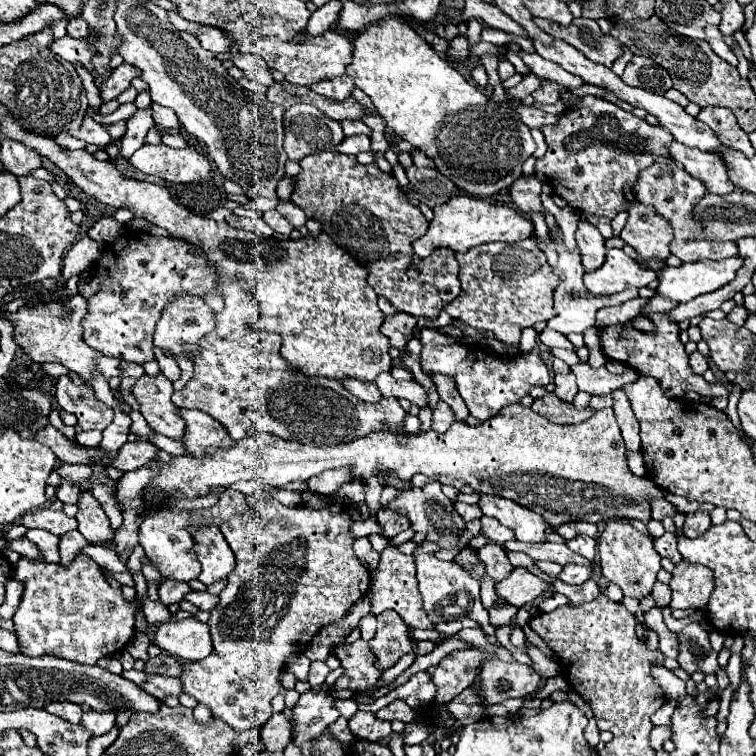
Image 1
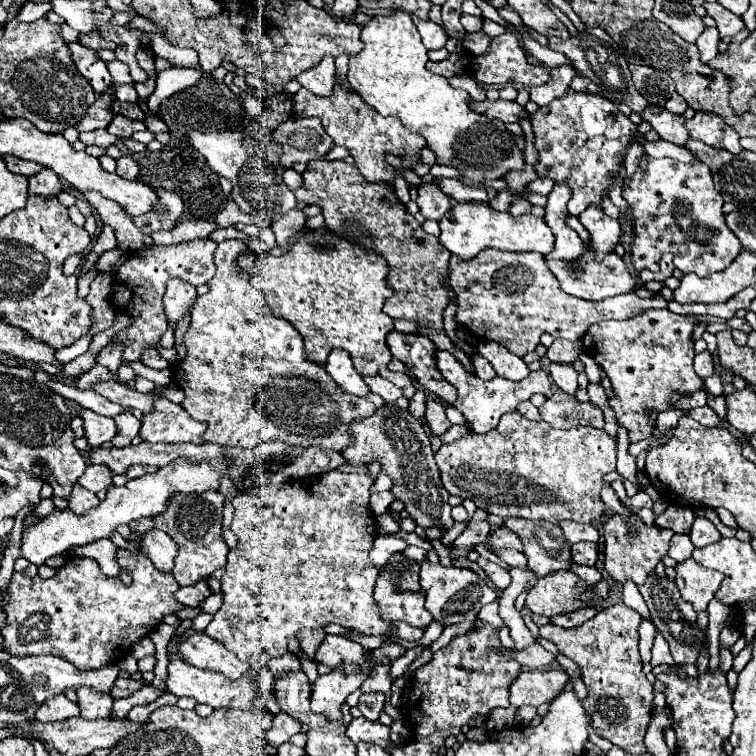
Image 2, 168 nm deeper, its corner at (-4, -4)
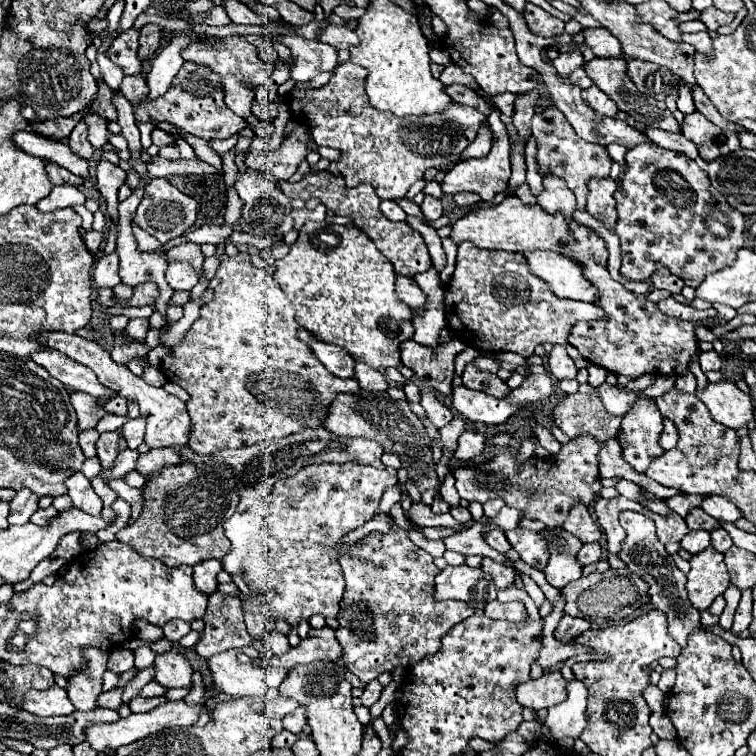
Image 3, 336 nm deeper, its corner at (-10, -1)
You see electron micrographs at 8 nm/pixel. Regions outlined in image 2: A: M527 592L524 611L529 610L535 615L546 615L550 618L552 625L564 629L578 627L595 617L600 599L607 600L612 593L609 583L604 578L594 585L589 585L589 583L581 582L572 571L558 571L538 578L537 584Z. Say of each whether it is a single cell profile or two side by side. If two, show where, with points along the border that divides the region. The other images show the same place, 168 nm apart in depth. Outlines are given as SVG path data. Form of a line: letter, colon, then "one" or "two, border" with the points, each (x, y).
A: two, border (595, 607), (581, 606), (575, 610), (549, 617)

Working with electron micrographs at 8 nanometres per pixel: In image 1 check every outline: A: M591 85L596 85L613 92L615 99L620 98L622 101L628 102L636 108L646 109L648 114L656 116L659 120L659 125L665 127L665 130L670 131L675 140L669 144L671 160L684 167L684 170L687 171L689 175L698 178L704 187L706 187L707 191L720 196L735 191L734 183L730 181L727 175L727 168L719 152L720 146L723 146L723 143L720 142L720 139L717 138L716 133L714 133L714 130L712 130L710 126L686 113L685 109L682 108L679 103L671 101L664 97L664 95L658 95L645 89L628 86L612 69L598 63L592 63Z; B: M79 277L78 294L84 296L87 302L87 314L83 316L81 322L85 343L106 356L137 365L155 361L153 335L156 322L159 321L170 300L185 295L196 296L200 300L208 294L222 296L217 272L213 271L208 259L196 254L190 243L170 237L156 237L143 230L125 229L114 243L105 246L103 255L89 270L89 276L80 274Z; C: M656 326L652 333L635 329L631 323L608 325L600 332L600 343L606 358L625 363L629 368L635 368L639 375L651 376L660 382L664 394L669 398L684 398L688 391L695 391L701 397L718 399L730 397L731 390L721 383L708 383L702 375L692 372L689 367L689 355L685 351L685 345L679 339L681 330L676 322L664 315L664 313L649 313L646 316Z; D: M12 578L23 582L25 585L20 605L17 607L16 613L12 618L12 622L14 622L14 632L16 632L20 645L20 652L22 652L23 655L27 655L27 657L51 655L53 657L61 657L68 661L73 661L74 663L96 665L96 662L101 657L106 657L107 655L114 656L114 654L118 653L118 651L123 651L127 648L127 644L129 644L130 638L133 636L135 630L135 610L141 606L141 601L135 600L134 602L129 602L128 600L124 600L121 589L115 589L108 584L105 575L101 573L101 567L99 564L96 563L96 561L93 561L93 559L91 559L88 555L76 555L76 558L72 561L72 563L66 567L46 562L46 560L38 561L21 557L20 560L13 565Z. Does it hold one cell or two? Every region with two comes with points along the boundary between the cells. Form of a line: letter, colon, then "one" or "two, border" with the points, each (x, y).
A: two, border (675, 139), (677, 142), (719, 154)
B: one
C: one
D: one

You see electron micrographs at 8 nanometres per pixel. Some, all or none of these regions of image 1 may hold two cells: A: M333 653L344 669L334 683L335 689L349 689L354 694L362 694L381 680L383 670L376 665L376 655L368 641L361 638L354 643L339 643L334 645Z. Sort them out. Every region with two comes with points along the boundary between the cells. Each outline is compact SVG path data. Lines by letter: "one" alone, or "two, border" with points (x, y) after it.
A: one

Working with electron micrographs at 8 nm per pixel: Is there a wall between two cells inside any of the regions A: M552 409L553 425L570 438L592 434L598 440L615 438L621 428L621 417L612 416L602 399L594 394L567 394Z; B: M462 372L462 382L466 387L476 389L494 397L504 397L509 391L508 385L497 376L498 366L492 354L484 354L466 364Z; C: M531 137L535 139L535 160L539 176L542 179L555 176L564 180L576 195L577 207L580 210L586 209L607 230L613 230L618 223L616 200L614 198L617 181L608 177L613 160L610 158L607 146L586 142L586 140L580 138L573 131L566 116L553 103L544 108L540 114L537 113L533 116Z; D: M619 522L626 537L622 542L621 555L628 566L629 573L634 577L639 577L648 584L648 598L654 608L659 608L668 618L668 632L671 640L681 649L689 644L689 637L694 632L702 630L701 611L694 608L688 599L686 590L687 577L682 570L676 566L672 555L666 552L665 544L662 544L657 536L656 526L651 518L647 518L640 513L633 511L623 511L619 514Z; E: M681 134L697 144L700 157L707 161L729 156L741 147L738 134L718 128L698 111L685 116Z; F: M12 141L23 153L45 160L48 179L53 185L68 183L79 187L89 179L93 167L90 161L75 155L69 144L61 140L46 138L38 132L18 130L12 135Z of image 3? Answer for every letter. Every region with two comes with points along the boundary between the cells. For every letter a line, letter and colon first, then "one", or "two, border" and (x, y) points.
A: one
B: two, border (474, 361), (473, 363), (479, 369), (496, 373)
C: two, border (607, 177), (594, 177), (588, 182), (585, 208)
D: one
E: one
F: two, border (46, 162), (48, 160), (57, 163), (85, 179)

